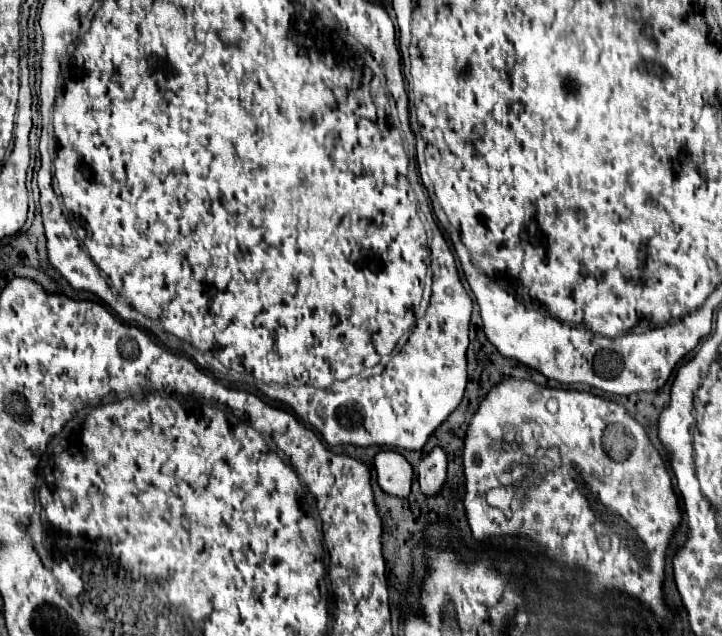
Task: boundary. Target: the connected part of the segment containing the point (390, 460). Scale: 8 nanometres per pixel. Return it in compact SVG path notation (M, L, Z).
M379 451L375 455L375 473L379 487L395 497L407 497L413 485L413 467L397 451Z

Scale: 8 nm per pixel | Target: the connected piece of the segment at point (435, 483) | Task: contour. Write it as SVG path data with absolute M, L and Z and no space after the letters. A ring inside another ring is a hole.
M435 447L417 467L419 485L425 497L435 497L441 491L447 473L447 455L441 447Z

